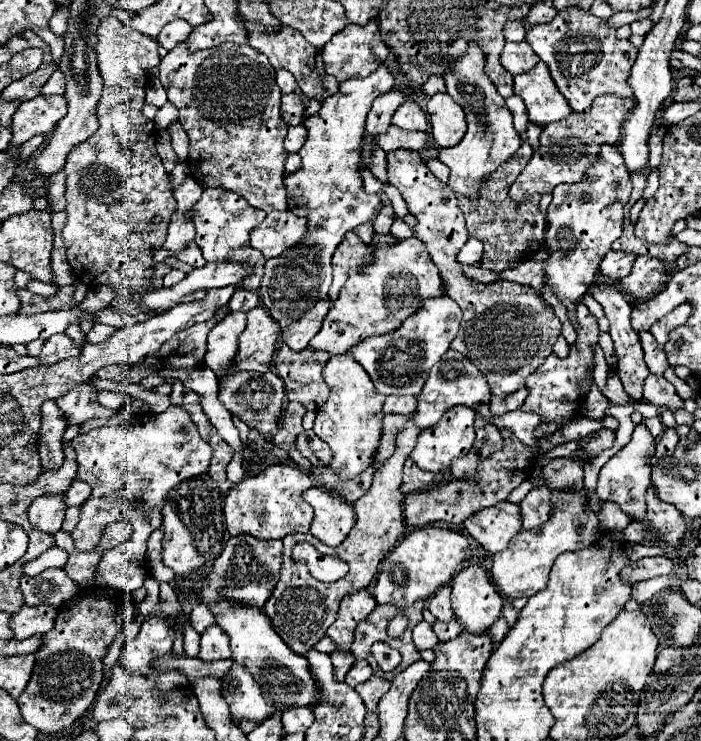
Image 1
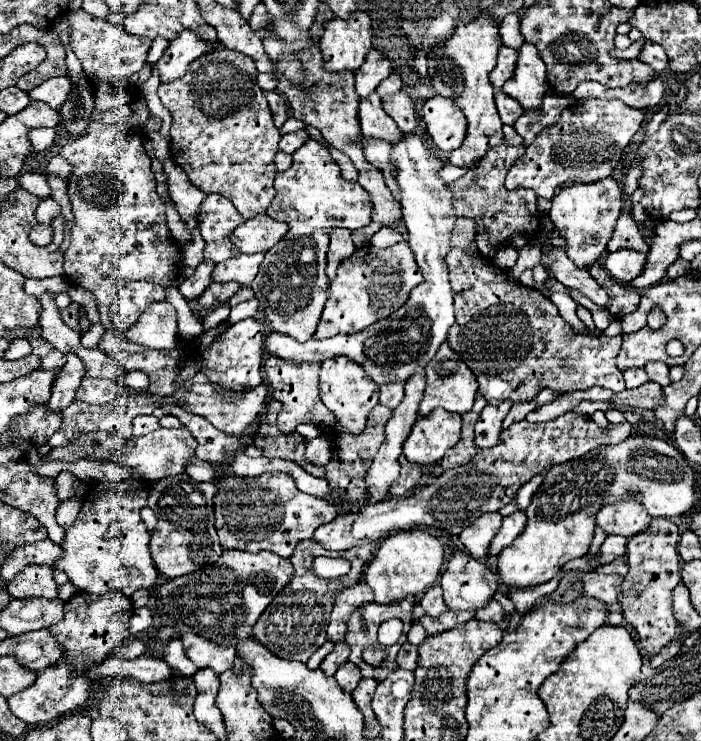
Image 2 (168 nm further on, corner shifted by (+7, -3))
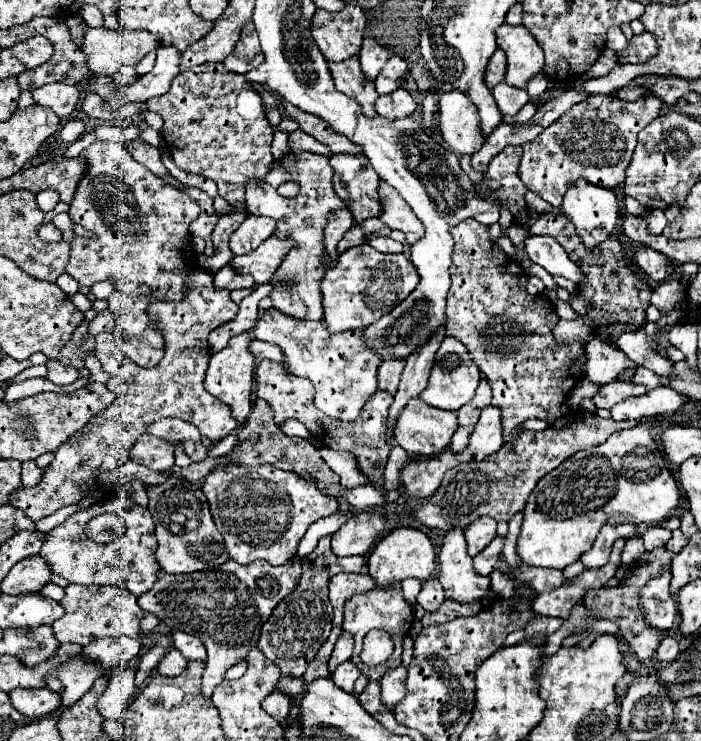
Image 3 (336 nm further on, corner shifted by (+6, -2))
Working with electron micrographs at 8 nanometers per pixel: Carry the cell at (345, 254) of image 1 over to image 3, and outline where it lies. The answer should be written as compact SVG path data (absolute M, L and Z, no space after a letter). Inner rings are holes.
M349 209L333 211L333 215L329 215L329 223L325 227L325 251L331 257L331 269L337 267L337 243L353 225L355 223Z

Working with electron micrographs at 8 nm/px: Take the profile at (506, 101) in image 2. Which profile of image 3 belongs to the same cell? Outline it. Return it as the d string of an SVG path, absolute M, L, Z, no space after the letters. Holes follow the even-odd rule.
M501 81L495 89L493 89L493 97L499 105L499 111L503 113L505 119L511 119L515 117L521 107L525 103L529 103L529 93L527 91L521 91L521 89L515 89L515 87L509 87L505 81Z

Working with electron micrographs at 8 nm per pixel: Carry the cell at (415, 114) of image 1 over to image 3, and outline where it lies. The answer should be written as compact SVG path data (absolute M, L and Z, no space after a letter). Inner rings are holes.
M399 87L389 95L381 95L375 101L377 113L385 119L405 119L415 111L415 107L417 103L405 87Z

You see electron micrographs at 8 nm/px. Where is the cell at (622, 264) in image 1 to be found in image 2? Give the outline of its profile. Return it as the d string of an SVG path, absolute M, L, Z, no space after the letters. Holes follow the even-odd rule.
M616 250L616 252L608 254L604 266L606 266L606 270L610 272L612 278L628 284L630 280L640 276L640 272L644 270L644 264L646 264L646 254L644 252Z

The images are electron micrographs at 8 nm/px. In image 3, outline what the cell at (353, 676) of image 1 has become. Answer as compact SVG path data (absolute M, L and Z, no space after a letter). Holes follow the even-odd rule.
M345 661L345 663L341 663L341 665L335 669L335 673L331 675L331 679L333 679L333 683L335 683L337 687L341 687L343 691L353 693L353 685L355 685L355 681L357 681L359 675L361 675L361 671L355 667L355 663L353 663L353 661Z

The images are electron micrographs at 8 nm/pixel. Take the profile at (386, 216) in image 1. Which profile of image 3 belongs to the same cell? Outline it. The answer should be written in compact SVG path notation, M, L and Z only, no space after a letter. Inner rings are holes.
M377 237L377 239L371 239L369 243L381 253L401 253L405 249L403 243L397 243L391 237Z

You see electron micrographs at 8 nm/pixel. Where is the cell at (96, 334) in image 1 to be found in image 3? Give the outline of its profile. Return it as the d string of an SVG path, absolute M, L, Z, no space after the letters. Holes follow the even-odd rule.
M105 309L105 311L97 313L97 317L95 317L95 319L89 323L89 335L97 337L99 333L113 331L113 327L115 327L115 319L113 319L111 311L109 311L109 309Z

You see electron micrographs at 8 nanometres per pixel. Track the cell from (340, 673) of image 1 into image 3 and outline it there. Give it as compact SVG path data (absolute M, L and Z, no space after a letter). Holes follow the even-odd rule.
M343 631L339 641L335 643L335 649L333 649L331 659L329 659L329 673L333 673L343 661L351 659L351 651L353 651L353 637Z

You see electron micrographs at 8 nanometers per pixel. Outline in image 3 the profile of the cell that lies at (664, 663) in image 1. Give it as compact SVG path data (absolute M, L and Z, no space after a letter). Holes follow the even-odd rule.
M667 635L667 637L661 641L655 659L665 665L665 663L671 663L671 661L677 657L677 653L679 653L679 643L677 643L671 635Z

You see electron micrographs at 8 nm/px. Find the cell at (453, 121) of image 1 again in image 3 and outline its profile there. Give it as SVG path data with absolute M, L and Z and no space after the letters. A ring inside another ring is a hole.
M449 91L441 95L437 125L441 139L457 155L475 153L485 141L479 129L477 107L467 95L459 91Z

